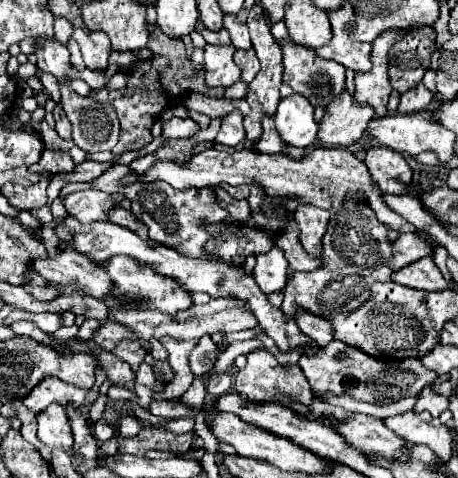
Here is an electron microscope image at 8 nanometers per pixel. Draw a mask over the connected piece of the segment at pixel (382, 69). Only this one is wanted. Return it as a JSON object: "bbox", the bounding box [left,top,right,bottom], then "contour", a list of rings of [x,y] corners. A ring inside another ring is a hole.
{"bbox":[355,33,401,117],"contour":[[[383,33],[373,41],[371,49],[371,65],[373,69],[367,73],[355,75],[355,103],[357,105],[371,105],[375,111],[375,117],[385,117],[387,113],[387,99],[393,91],[387,77],[387,49],[391,49],[393,41],[397,41],[401,33]]]}

